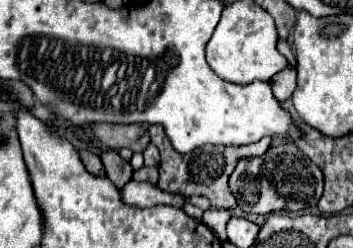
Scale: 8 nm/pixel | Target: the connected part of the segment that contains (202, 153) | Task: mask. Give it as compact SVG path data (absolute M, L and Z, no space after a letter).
M151 125L151 127L149 127L149 137L151 137L151 143L153 143L153 145L159 149L159 153L161 153L161 161L159 161L159 189L161 189L161 191L167 191L167 193L183 195L185 199L189 199L189 197L193 197L193 195L203 195L203 197L207 197L207 199L211 201L211 205L213 205L215 209L233 209L233 207L237 207L237 201L235 201L235 197L233 197L233 193L231 193L231 189L229 189L229 175L233 173L233 169L235 169L235 165L237 165L239 159L263 155L263 153L269 149L269 145L271 145L271 139L269 139L269 137L263 137L261 141L251 143L251 145L241 145L241 147L233 147L233 145L231 145L231 147L205 145L205 147L199 147L199 149L187 153L187 155L179 155L179 153L171 147L171 143L169 143L169 139L167 139L163 127Z

